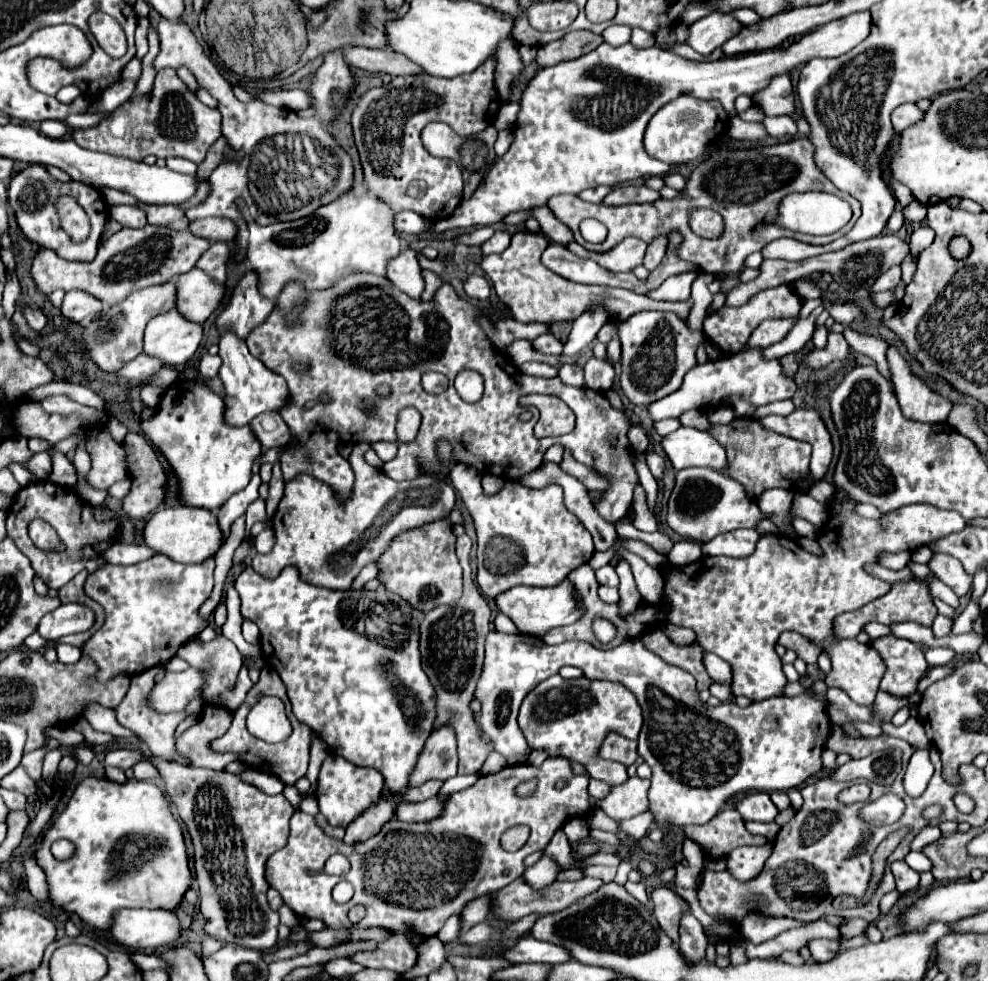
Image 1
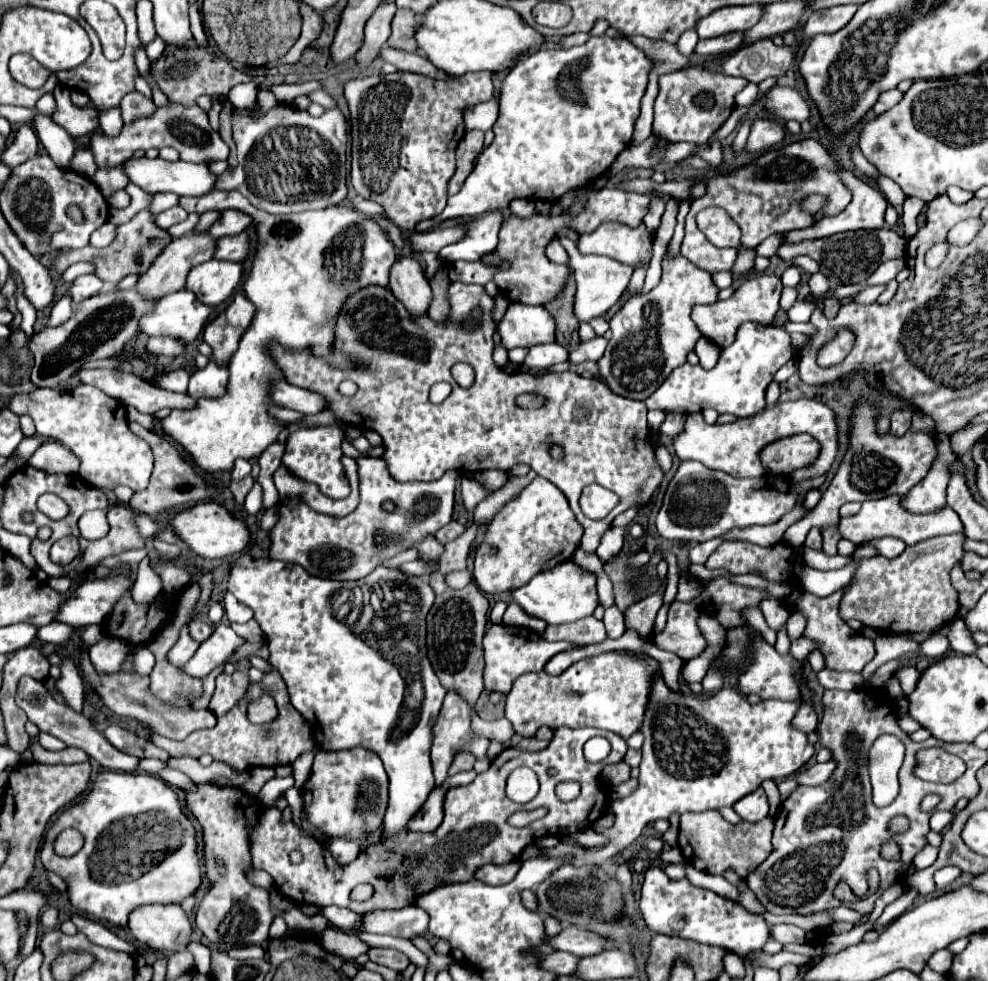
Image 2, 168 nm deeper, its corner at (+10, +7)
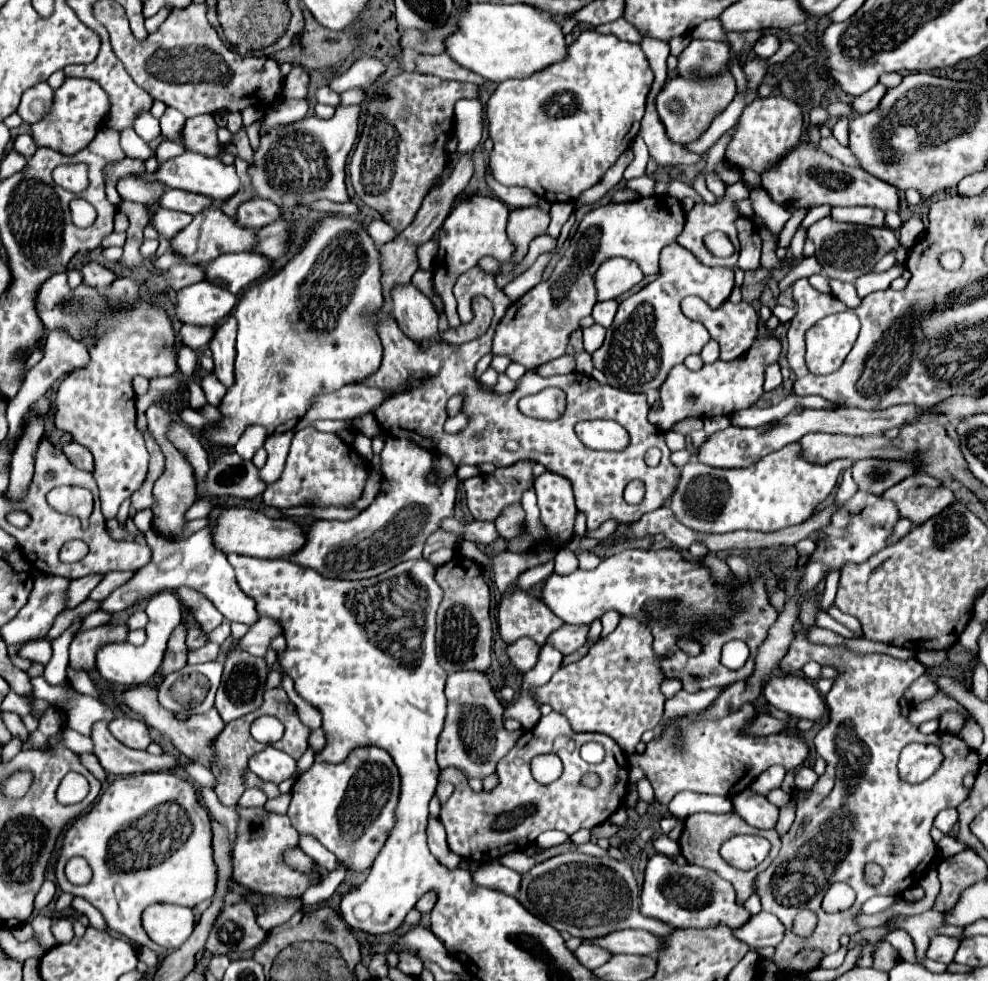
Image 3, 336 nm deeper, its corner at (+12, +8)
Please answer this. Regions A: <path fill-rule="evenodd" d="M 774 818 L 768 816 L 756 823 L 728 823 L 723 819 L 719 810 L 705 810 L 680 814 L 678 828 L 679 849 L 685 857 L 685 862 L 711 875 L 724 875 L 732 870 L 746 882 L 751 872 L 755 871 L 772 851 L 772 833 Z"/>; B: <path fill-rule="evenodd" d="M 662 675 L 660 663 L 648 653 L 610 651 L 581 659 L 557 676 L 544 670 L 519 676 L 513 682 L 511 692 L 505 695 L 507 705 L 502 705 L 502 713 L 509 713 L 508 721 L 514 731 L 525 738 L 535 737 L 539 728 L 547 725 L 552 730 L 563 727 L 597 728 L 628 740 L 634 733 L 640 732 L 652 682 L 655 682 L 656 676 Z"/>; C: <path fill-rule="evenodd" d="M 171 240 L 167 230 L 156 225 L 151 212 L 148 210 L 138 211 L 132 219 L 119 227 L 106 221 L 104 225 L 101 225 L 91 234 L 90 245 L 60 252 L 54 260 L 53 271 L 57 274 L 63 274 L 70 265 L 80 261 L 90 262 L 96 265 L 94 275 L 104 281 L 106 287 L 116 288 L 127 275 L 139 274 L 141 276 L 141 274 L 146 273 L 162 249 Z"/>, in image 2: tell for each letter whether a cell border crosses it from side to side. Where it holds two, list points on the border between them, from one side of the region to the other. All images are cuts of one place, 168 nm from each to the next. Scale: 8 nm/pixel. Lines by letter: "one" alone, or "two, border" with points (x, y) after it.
A: one
B: one
C: two, border (117, 227), (115, 229), (115, 237), (107, 246), (95, 247), (90, 243)

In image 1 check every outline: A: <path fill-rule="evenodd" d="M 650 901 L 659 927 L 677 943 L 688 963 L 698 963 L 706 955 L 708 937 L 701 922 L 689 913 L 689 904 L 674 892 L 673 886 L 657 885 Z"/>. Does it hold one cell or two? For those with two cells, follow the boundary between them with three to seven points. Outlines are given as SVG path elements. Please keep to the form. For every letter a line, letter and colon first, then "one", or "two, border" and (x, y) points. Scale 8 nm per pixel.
A: two, border (688, 912), (685, 912), (679, 918), (677, 943)

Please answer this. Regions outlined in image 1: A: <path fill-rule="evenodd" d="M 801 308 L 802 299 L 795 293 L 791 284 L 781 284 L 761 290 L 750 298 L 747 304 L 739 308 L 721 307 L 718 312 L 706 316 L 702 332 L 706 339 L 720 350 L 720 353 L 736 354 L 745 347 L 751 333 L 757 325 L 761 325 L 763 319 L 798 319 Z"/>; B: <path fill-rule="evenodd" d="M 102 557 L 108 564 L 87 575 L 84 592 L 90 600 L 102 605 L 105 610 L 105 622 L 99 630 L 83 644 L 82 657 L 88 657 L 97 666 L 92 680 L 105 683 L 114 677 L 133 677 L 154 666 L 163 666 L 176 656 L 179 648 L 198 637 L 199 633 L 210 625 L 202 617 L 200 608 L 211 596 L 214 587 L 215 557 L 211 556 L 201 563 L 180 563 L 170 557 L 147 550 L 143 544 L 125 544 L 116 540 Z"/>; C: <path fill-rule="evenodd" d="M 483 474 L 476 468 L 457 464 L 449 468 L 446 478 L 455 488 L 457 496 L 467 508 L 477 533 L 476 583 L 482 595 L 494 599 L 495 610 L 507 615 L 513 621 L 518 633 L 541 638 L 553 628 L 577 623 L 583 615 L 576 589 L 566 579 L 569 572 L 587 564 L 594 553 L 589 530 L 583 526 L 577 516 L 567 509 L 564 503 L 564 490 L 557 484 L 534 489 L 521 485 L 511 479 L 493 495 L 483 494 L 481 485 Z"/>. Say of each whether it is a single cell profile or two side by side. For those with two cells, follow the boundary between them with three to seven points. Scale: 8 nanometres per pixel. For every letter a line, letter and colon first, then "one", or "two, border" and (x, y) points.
A: one
B: two, border (155, 555), (131, 564), (108, 563)
C: two, border (566, 579), (562, 579), (552, 586), (519, 584), (497, 594), (493, 598)

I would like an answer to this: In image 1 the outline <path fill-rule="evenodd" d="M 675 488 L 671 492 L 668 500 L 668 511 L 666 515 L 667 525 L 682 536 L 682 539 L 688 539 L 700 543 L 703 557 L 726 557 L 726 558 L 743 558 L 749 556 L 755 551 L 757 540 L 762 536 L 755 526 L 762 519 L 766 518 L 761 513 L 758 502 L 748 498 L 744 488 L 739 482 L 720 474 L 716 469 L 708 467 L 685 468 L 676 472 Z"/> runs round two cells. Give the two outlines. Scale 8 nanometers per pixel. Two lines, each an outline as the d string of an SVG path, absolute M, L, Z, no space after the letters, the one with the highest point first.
M692 467L676 473L675 488L668 500L666 522L682 539L702 545L717 535L736 531L738 528L755 529L758 522L766 518L761 513L758 502L748 498L741 484L723 476L718 470Z
M738 528L715 536L701 545L703 557L743 558L755 551L757 540L762 535L756 529Z

